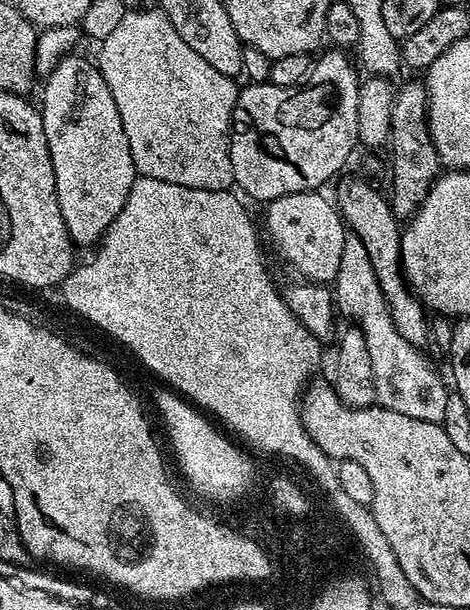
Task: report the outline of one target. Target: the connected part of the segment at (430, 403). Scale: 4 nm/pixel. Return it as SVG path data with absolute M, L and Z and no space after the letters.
M350 234L343 245L343 257L339 257L339 273L335 280L335 306L342 316L345 315L361 328L367 341L367 353L370 354L371 367L375 374L377 403L392 412L413 417L415 420L440 423L447 409L447 397L450 392L432 365L425 359L420 348L404 341L391 321L387 301L381 292L375 269L363 249L363 241Z

